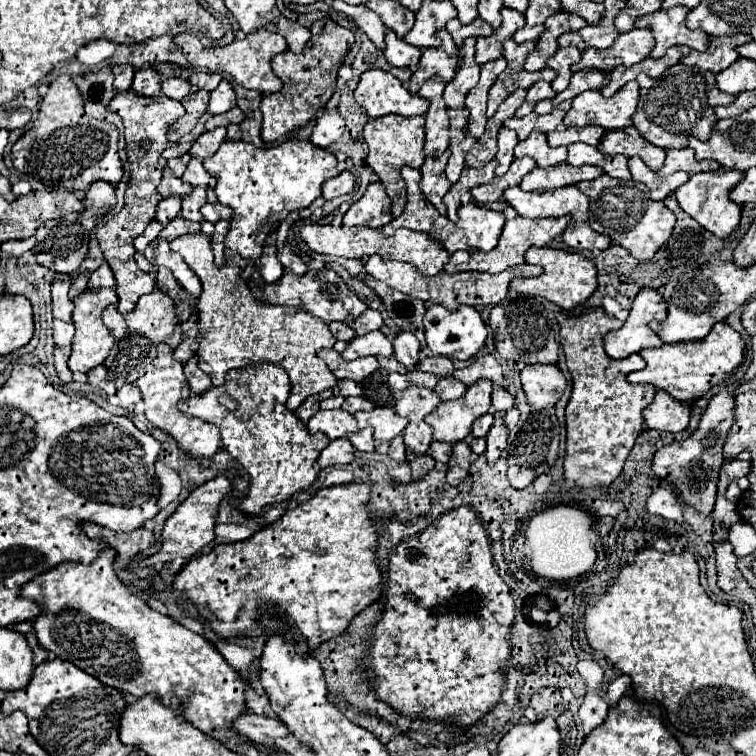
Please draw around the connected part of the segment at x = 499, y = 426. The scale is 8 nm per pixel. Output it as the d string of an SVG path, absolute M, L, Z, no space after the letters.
M494 412L494 426L490 428L488 436L486 436L486 442L488 442L488 448L486 448L486 462L488 464L494 464L498 458L500 458L500 452L506 448L506 438L508 438L508 430L504 426L504 420L502 420L502 414L500 412Z

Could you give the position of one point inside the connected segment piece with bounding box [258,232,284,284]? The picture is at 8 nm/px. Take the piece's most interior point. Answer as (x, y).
(270, 268)

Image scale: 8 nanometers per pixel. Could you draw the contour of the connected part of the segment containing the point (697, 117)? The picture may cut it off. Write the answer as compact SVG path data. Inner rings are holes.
M678 62L670 66L660 78L648 78L646 74L638 74L636 80L640 84L640 100L632 122L642 138L664 150L686 148L690 136L700 140L710 138L712 128L718 122L714 116L714 108L708 104L708 88L716 86L714 74Z

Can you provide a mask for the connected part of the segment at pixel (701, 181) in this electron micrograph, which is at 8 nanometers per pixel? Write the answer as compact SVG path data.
M718 168L714 172L698 172L690 176L686 184L682 184L674 194L680 204L680 208L690 214L700 226L704 226L708 232L712 232L718 238L730 236L730 232L738 226L740 222L740 206L734 204L728 198L728 192L742 180L740 170L728 170L728 168Z

